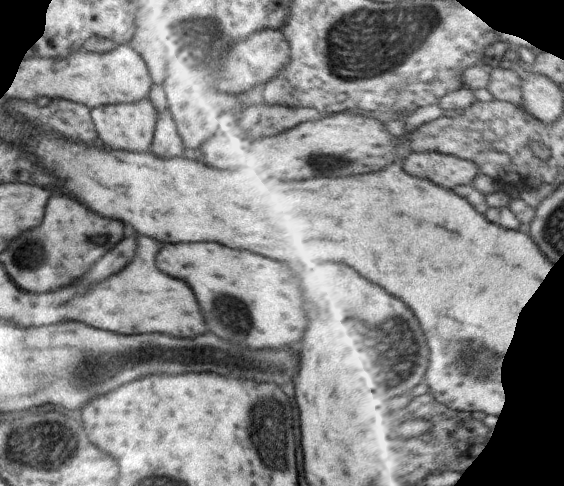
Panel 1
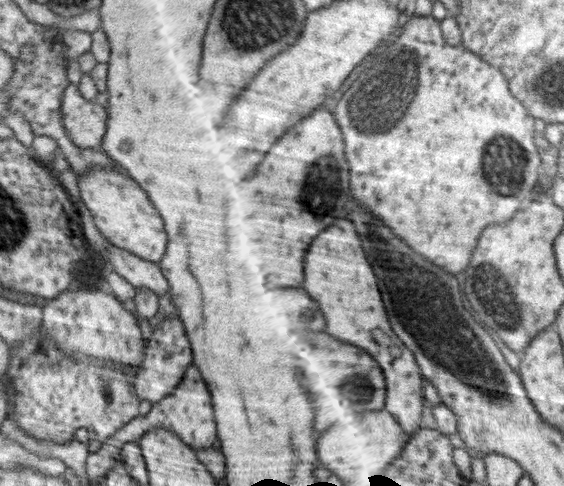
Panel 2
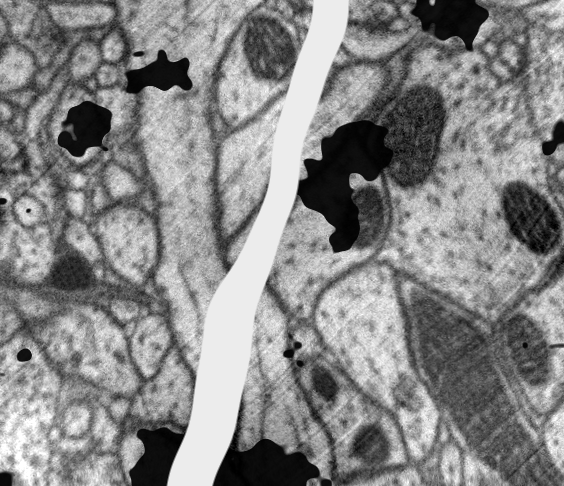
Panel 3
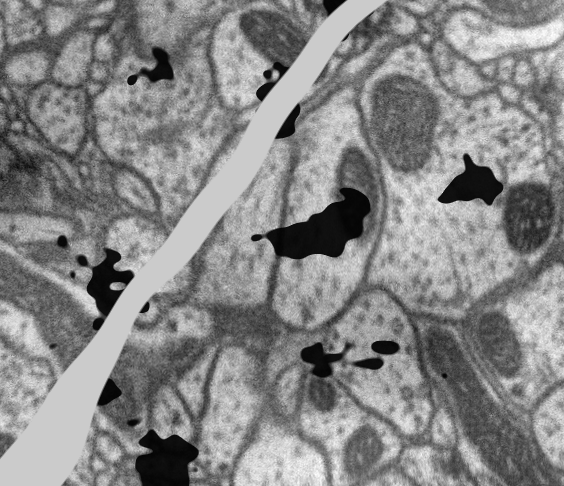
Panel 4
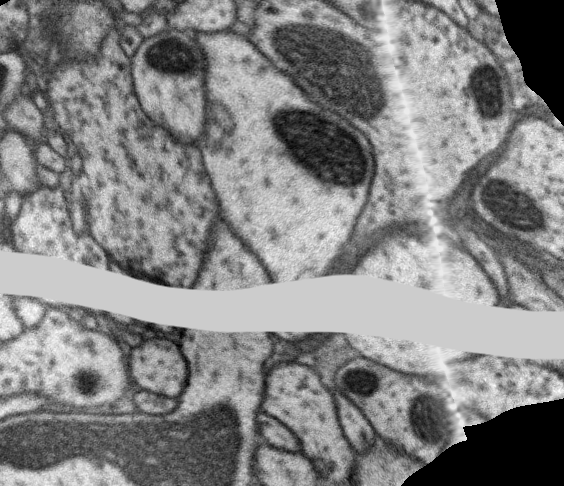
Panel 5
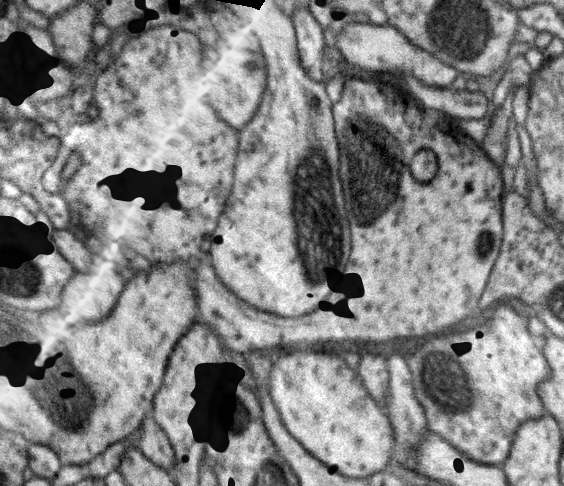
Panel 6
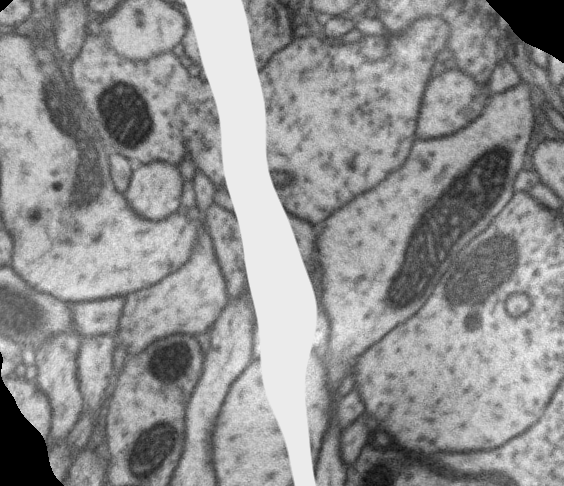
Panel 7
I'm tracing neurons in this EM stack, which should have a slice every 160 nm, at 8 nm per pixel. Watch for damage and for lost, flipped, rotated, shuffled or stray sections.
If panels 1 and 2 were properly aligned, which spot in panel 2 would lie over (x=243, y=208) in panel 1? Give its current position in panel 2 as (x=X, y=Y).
(x=209, y=254)

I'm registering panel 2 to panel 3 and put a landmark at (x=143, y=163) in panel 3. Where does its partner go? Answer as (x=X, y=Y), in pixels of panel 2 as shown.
(x=135, y=158)

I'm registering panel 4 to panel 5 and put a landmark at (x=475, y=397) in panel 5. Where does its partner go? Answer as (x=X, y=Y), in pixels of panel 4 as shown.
(x=406, y=476)

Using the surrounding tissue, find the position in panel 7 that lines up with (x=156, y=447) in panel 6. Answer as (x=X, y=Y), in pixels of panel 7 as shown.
(x=95, y=331)

